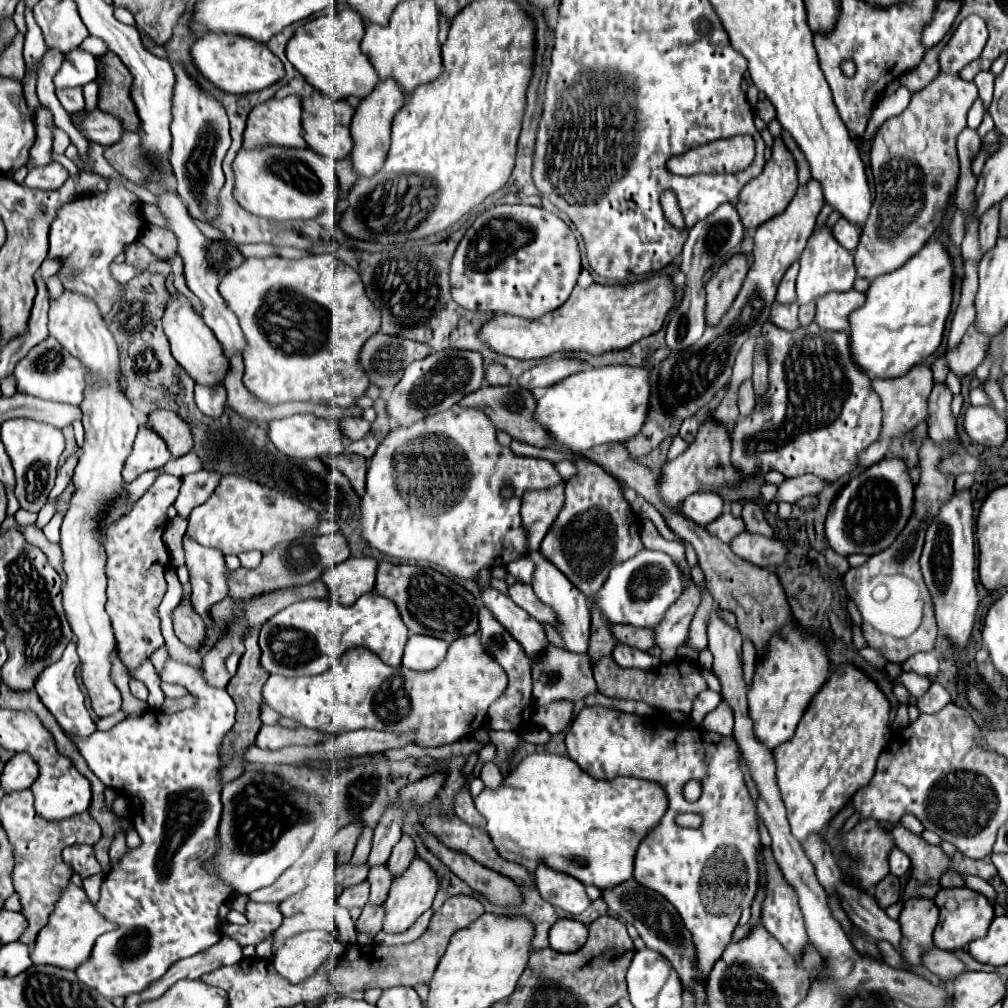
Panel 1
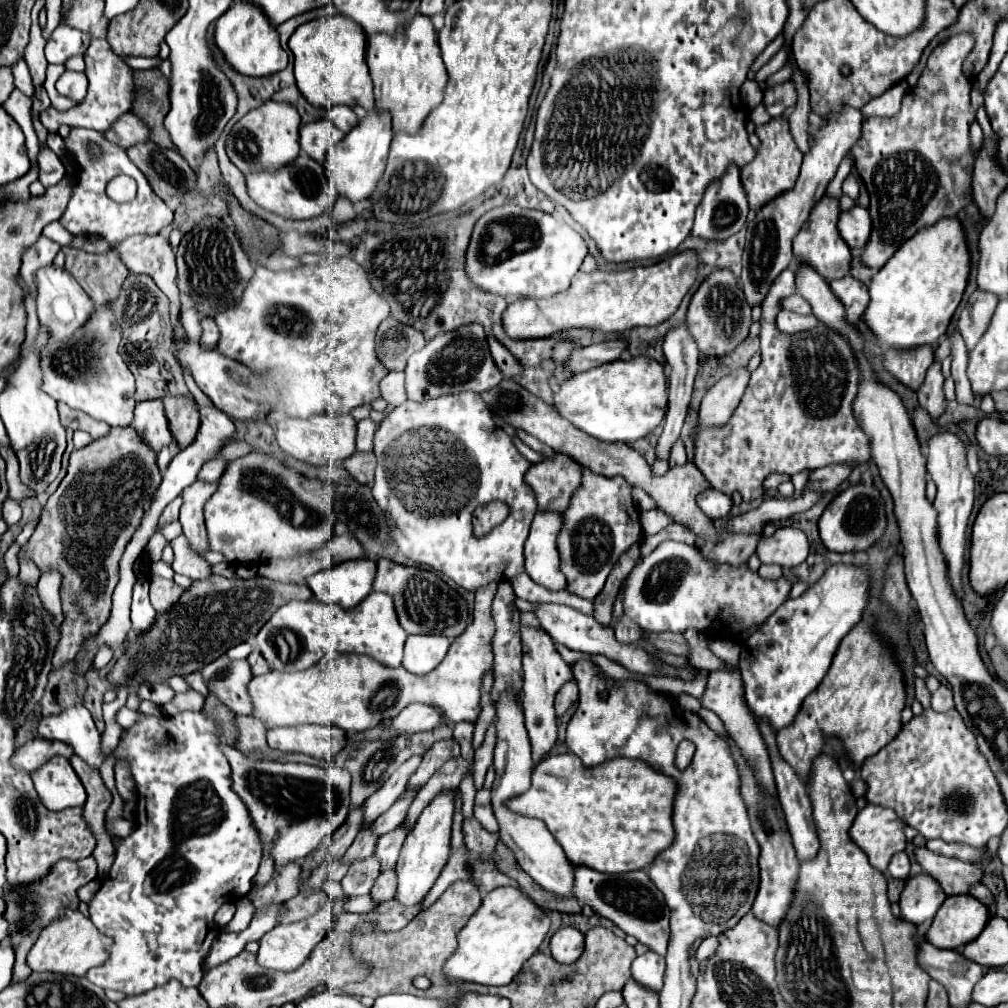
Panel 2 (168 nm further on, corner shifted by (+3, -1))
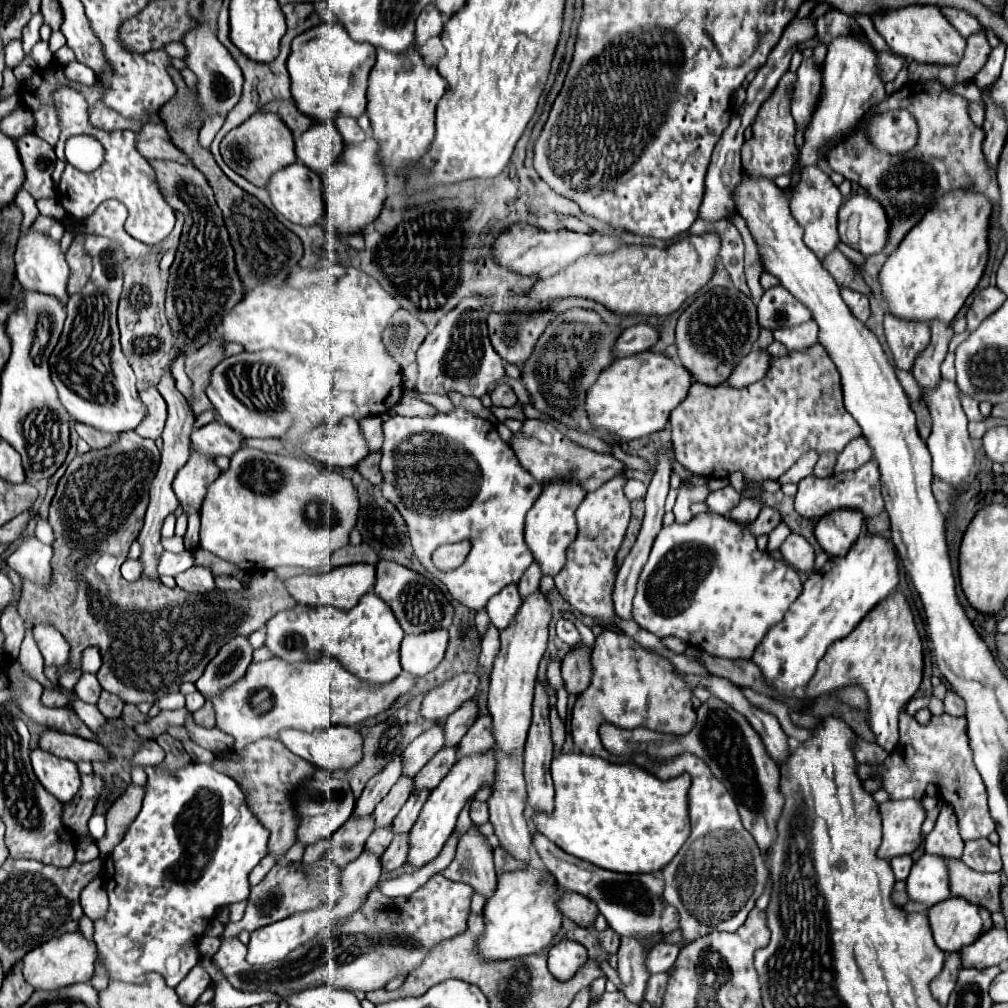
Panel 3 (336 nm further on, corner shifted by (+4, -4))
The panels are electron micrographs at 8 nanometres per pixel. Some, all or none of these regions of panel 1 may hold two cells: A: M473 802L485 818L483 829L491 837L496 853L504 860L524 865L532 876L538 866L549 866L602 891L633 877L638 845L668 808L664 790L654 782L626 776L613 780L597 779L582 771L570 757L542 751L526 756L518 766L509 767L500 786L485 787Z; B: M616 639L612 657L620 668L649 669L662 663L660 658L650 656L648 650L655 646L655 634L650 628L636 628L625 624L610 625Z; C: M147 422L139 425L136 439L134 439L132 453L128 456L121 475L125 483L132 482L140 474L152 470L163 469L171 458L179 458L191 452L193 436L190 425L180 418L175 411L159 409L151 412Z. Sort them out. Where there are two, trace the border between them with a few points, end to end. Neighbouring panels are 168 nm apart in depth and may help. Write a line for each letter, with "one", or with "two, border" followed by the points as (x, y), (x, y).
A: one
B: two, border (617, 643), (622, 643), (641, 651), (647, 651)
C: two, border (146, 422), (161, 438), (171, 457)

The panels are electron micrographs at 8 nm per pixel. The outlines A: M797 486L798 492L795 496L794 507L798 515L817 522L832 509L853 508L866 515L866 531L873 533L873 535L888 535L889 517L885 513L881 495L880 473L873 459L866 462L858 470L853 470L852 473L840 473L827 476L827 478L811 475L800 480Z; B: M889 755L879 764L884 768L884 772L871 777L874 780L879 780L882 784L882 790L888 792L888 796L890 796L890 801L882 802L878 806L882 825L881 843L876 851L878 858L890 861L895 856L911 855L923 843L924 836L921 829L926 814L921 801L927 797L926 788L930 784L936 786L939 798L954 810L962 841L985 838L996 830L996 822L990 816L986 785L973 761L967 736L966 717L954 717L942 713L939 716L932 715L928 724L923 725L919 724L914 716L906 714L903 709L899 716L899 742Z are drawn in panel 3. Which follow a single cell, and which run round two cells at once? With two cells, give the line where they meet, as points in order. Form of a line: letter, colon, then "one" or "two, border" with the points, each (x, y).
A: one
B: two, border (890, 801), (907, 797), (920, 801)

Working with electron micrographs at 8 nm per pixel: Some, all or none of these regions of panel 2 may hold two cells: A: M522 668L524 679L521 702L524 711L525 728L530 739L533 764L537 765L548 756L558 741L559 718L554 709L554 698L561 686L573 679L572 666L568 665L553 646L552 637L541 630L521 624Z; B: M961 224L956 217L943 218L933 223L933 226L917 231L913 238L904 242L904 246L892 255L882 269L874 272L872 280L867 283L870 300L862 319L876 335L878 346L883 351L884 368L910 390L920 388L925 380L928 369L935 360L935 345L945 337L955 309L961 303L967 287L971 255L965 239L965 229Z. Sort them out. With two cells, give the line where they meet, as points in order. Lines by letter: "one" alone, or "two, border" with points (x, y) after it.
A: one
B: two, border (934, 346), (919, 345), (911, 349), (890, 348), (883, 351)

